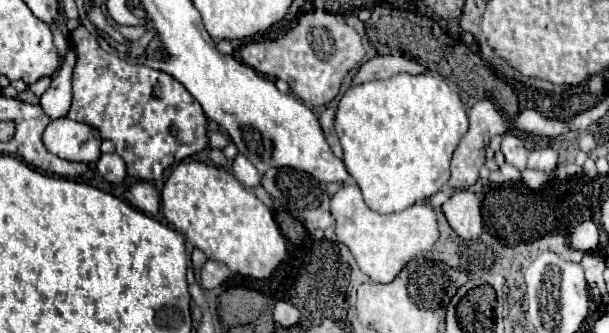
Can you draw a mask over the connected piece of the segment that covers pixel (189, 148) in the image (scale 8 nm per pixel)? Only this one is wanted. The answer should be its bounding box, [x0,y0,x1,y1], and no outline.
[67,26,209,184]

